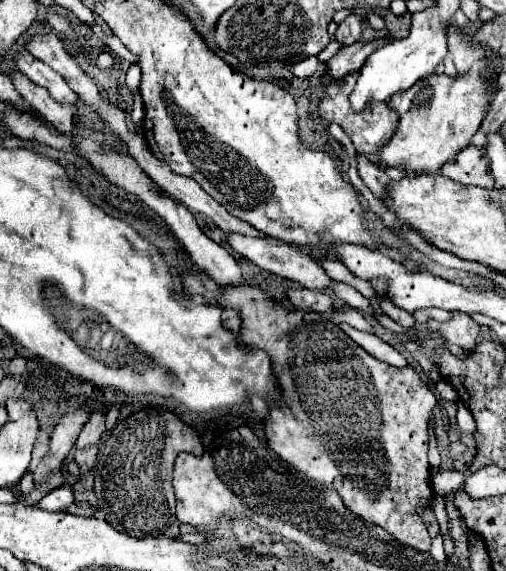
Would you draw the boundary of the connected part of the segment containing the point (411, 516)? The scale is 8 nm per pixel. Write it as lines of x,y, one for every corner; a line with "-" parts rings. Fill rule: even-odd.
228,287
224,291
220,291
220,305
222,307
234,307
240,311
240,317
242,317
242,333
240,333
240,339
244,345
250,345
250,347
256,347
256,349
262,349
270,355
270,361
272,361
272,367
274,367
274,373
282,385
282,395
284,395
284,407
270,407
270,417
268,417
268,425
266,425
266,439
268,439
268,445
270,449
282,459
286,461
288,465
292,465
294,469
298,469
302,475
306,475
308,479
314,479
318,481
320,485
326,485
328,489
336,491
346,509
356,513
360,519
372,523
372,525
380,525
384,527
392,537
396,537
396,541
412,547
412,549
418,549
418,551
428,551
430,545
432,545
432,537
428,533
428,527
422,519
422,515
418,513
418,507
422,509
430,509
432,505
432,497
434,497
434,489
432,489
432,483
430,483
430,465
428,465
428,435
426,435
426,429
428,429
428,417
432,413
432,407
436,405
436,397
432,393
432,389
418,377
418,373
406,365
404,369
396,369
388,363
382,363
378,359
374,359
372,355
368,355
360,345
356,345
338,325
334,327
332,321
324,319
320,313
314,313
314,311
288,311
288,309
282,309
278,303
274,303
264,291
260,289
254,289
254,287

